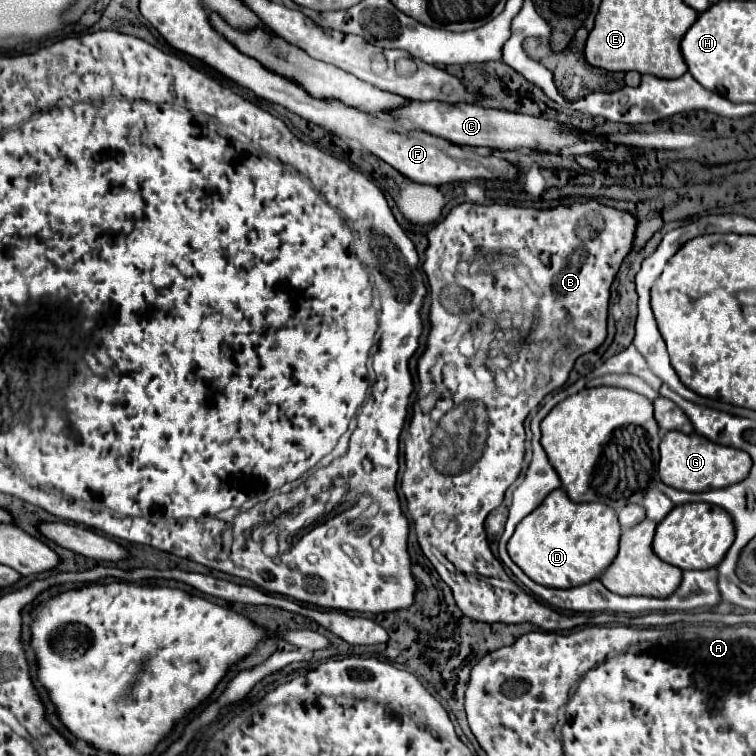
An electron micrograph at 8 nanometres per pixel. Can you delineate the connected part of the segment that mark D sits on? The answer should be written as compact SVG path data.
M564 489L552 491L516 527L508 553L516 565L544 587L570 589L598 579L618 553L620 525L616 511L604 503L574 503Z

